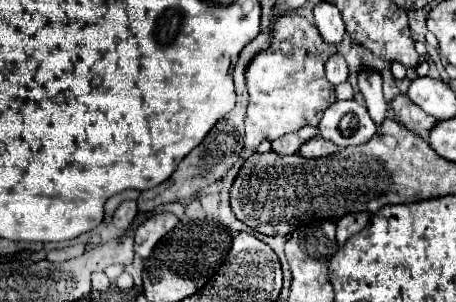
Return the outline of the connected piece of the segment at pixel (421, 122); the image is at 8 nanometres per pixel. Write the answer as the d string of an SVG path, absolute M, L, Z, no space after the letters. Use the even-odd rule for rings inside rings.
M398 94L390 102L390 110L392 110L392 114L394 114L392 118L396 122L400 122L408 130L420 134L422 138L426 138L428 132L438 124L438 118L430 118L430 114L426 114L418 106L414 106L414 102L410 102L410 98L406 94Z

